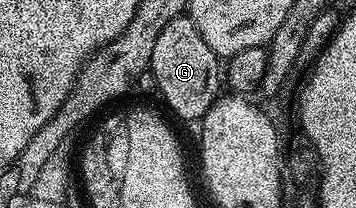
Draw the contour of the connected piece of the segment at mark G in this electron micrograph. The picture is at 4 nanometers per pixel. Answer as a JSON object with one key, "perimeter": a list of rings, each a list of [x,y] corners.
{"perimeter":[[[188,16],[171,20],[171,24],[159,32],[159,40],[155,40],[155,52],[151,52],[149,69],[153,70],[158,81],[159,98],[181,118],[204,118],[223,90],[222,59],[211,52],[211,48],[207,48],[207,40],[199,36],[199,28],[195,28],[192,18]]]}

